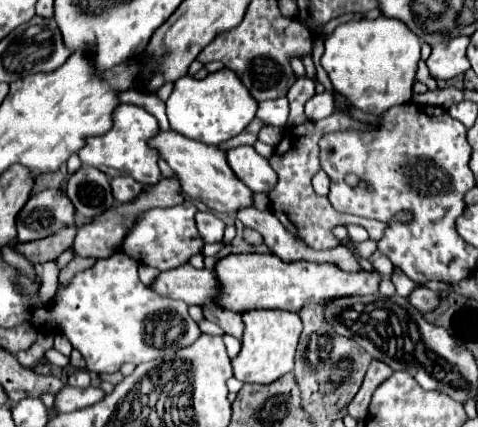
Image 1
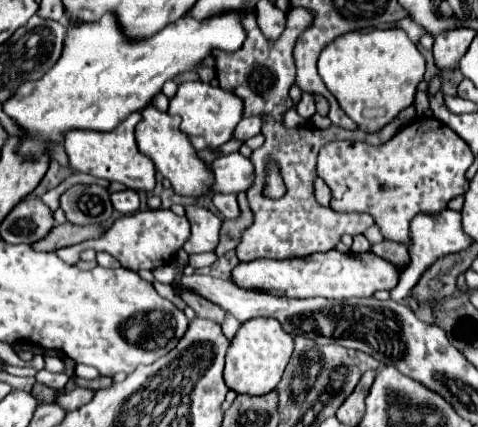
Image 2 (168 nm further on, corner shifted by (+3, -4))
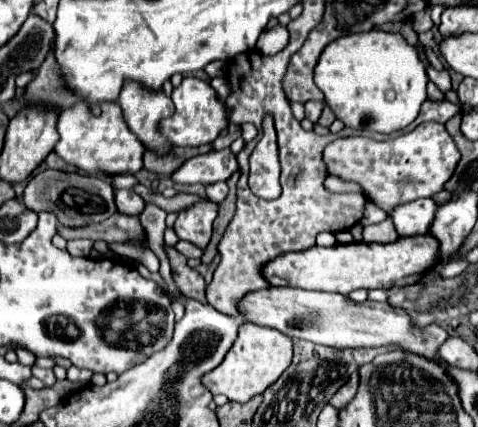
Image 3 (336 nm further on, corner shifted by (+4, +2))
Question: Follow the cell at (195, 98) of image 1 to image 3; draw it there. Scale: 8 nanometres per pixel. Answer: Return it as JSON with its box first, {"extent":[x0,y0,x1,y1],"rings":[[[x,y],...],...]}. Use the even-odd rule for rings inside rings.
{"extent":[161,77,229,147],"rings":[[[183,77],[181,85],[173,89],[171,99],[175,103],[175,113],[161,121],[161,131],[177,147],[199,147],[203,143],[213,143],[229,125],[225,101],[219,99],[215,89],[199,77]]]}

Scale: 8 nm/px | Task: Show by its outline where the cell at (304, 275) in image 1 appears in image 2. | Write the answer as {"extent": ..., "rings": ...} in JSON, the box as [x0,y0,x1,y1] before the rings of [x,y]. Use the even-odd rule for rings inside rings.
{"extent":[232,251,400,299],"rings":[[[324,251],[302,259],[258,259],[250,263],[240,263],[232,271],[232,281],[238,287],[258,289],[276,293],[278,297],[328,297],[328,299],[348,299],[348,297],[372,297],[376,291],[390,291],[396,287],[400,271],[394,263],[380,259],[374,253],[340,253]]]}

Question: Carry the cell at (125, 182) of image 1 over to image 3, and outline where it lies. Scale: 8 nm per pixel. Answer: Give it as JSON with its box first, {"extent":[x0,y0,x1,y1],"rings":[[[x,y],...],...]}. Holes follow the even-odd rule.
{"extent":[115,189,145,215],"rings":[[[119,189],[115,191],[115,205],[123,215],[139,215],[145,207],[145,201],[131,189]]]}

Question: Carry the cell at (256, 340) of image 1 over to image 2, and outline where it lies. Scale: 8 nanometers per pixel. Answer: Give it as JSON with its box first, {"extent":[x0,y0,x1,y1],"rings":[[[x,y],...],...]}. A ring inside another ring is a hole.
{"extent":[224,319,294,395],"rings":[[[250,319],[240,325],[232,345],[226,353],[224,381],[228,389],[244,395],[266,395],[282,379],[284,367],[288,365],[294,351],[294,339],[274,319]]]}

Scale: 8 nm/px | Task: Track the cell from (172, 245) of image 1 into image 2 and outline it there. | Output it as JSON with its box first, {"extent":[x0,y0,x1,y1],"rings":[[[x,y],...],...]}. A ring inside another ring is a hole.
{"extent":[56,209,190,271],"rings":[[[148,209],[138,211],[134,215],[126,215],[114,221],[114,225],[100,237],[92,241],[84,241],[72,247],[62,247],[56,251],[58,257],[62,257],[66,263],[76,265],[80,261],[80,251],[94,249],[94,251],[106,251],[112,257],[116,257],[122,267],[140,271],[140,269],[156,269],[160,265],[168,265],[172,261],[172,255],[184,245],[184,241],[190,237],[190,223],[186,217],[178,217],[170,209]]]}

